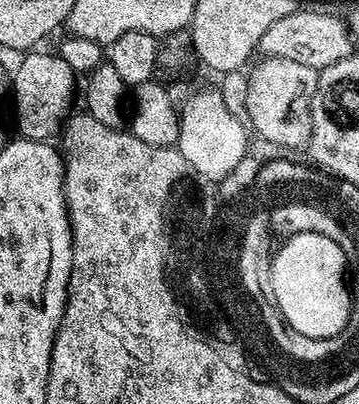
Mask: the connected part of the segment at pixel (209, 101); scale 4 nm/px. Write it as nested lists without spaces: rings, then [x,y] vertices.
[[[221,92],[197,93],[182,106],[176,146],[202,180],[220,183],[239,164],[248,144],[246,124],[231,111]]]

